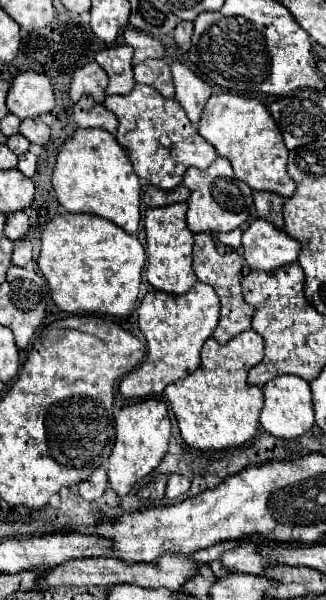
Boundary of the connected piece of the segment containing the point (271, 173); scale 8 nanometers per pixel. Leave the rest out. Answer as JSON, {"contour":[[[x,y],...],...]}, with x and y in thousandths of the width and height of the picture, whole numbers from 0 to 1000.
{"contour":[[[699,153],[650,157],[626,177],[607,220],[663,247],[669,260],[706,267],[718,280],[718,297],[755,303],[773,317],[840,320],[865,330],[890,330],[902,323],[908,307],[877,287],[883,250],[871,243],[865,223],[822,180],[785,163]]]}

